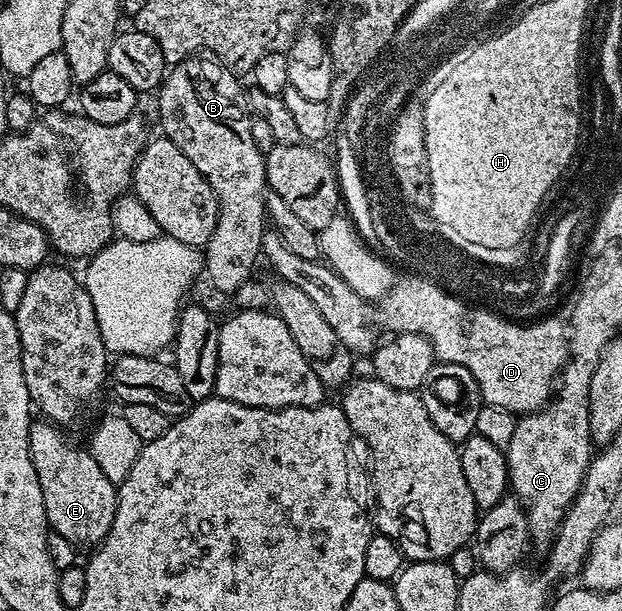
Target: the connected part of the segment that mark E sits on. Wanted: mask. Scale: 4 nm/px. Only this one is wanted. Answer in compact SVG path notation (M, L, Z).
M47 420L32 421L29 440L31 441L31 459L41 484L41 496L47 513L47 525L76 548L83 546L98 547L107 537L113 524L119 492L116 483L101 472L97 460L93 460L90 449L78 450L75 446L66 446L62 438L55 434L56 427Z

